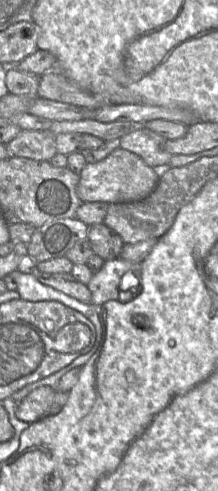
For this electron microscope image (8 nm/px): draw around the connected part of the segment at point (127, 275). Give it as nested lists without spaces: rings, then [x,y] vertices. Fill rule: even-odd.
[[[119,257],[107,260],[102,268],[93,274],[87,287],[91,291],[91,304],[96,307],[101,306],[108,300],[131,301],[140,291],[140,263],[127,261]]]

